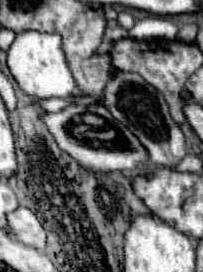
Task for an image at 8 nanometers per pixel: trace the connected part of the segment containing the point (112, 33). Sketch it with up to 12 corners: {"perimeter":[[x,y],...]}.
{"perimeter":[[117,21],[107,23],[99,55],[109,53],[111,45],[123,37],[127,31]]}

